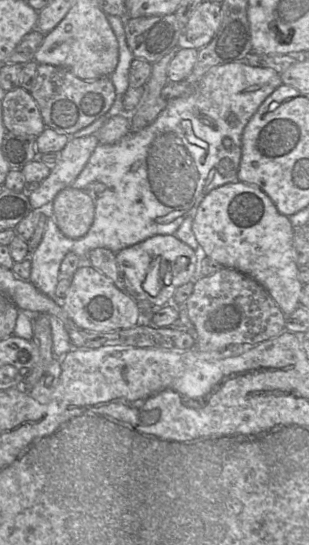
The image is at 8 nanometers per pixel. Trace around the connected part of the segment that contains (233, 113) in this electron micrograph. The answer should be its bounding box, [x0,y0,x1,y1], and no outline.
[29,61,282,298]

